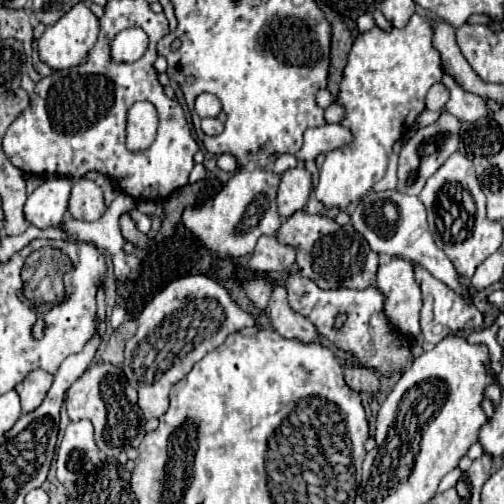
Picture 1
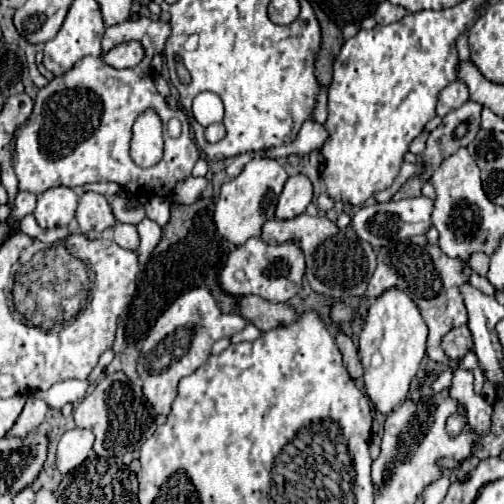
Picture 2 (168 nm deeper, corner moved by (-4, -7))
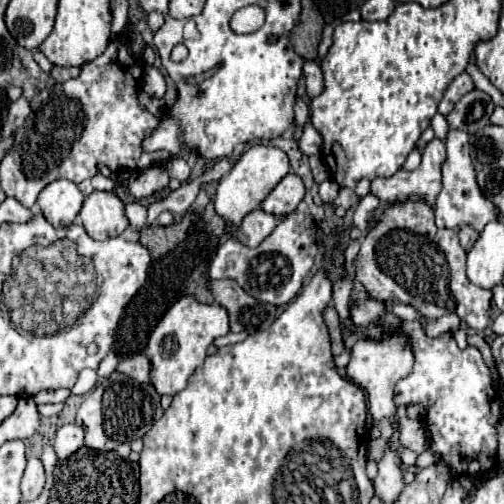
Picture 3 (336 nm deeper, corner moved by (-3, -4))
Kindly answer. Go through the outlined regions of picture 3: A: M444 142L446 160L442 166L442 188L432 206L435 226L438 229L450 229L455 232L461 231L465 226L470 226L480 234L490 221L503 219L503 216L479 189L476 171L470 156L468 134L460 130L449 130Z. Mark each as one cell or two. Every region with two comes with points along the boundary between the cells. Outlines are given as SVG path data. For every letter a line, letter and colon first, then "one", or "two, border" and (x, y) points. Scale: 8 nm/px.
A: one

